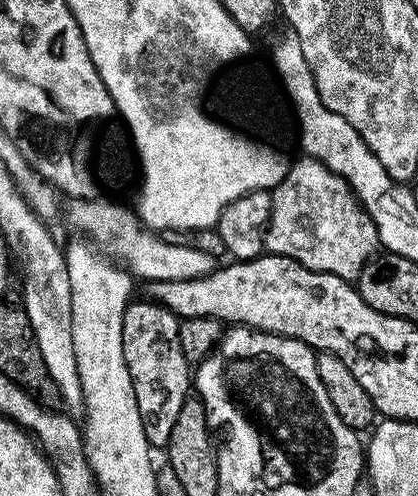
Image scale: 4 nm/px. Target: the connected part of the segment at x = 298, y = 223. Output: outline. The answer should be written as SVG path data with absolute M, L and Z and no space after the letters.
M299 157L299 160L292 162L287 168L287 176L282 179L277 186L271 191L271 220L267 226L267 242L265 244L266 250L272 255L284 255L293 261L297 261L301 265L305 265L314 271L324 271L325 273L333 273L337 277L346 279L348 281L358 280L359 270L366 265L368 259L372 258L380 250L381 244L379 242L379 234L375 228L375 223L367 212L359 205L359 200L356 199L354 191L347 183L347 180L341 178L337 173L333 173L321 161L316 159L309 159L306 157Z

